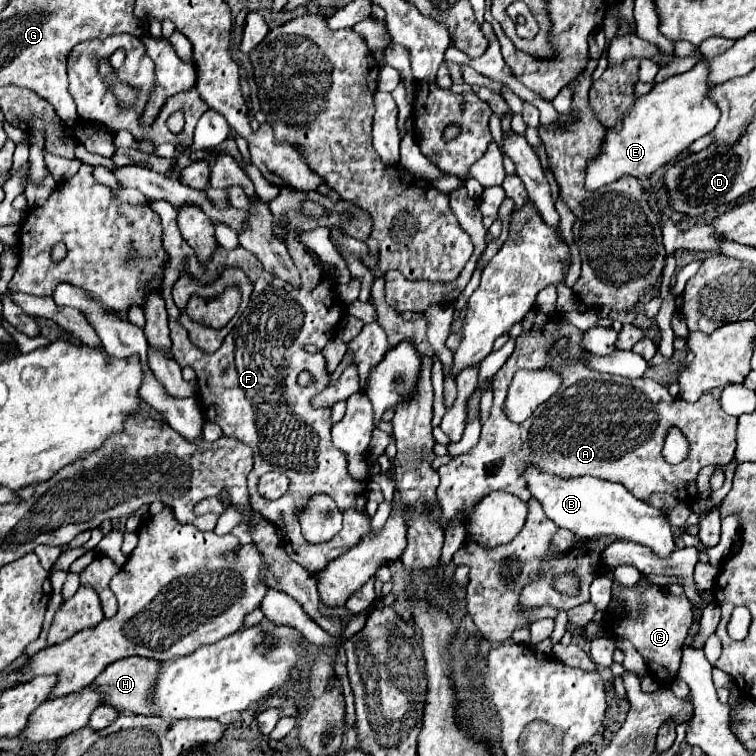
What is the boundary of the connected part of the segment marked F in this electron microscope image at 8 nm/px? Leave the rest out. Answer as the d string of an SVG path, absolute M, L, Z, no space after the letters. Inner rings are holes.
M283 188L281 194L269 202L269 206L277 224L289 230L287 248L291 258L295 260L295 266L299 268L301 288L295 290L291 284L267 274L263 266L259 266L257 258L253 254L247 254L247 250L243 250L241 246L235 250L219 248L217 258L223 260L223 264L227 266L241 268L255 288L249 306L245 308L233 330L227 334L221 348L213 354L207 354L191 344L187 330L177 322L179 308L171 298L171 290L183 272L199 282L207 282L207 272L203 272L199 260L195 258L195 252L183 240L177 228L175 208L167 206L167 202L151 202L151 208L161 216L163 244L171 256L165 270L163 298L167 302L167 312L171 322L175 360L181 368L191 366L197 372L197 382L201 388L197 398L203 406L205 418L209 422L219 424L225 436L241 438L241 442L253 448L255 466L247 477L251 507L261 512L263 516L269 516L271 522L275 522L275 526L285 538L287 554L297 564L301 564L307 572L317 574L327 566L329 560L337 558L339 554L355 546L359 538L369 530L369 516L365 512L367 482L355 482L349 476L345 454L341 450L335 450L335 446L331 444L331 418L329 418L331 410L315 410L309 402L315 394L319 394L319 390L323 390L323 386L327 386L329 376L325 372L325 358L321 350L331 340L333 336L331 332L335 332L339 326L343 304L335 294L335 284L325 276L325 268L319 262L319 256L313 250L309 250L305 244L301 244L295 232L315 229L322 225L322 221L326 221L328 228L338 224L343 234L365 242L371 234L371 218L365 210L359 210L350 202L341 200L335 203L329 196L323 196L319 192L297 192L287 188ZM307 200L321 204L329 215L319 220L312 220L304 214L291 214L293 206L301 206ZM281 212L287 212L289 222L281 222ZM347 214L355 214L355 222L347 223ZM305 344L317 346L317 352L307 354L303 350ZM303 370L311 372L313 376L313 384L307 388L297 384L297 376ZM271 468L287 468L285 474L291 482L289 490L279 500L265 500L263 496L257 494L259 476L271 472ZM315 494L329 494L335 500L337 508L343 512L343 530L333 540L323 544L309 544L303 538L297 520L297 508L301 508L297 500L311 498Z

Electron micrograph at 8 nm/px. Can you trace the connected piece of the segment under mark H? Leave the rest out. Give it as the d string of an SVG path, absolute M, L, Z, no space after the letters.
M129 656L109 664L87 688L97 690L103 696L103 704L113 706L119 712L133 712L133 714L147 716L147 712L151 712L151 706L147 706L147 690L151 690L151 682L155 682L155 674L159 674L159 666L161 662Z

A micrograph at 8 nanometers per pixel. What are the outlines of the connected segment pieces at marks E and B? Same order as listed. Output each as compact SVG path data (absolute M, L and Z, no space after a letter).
M697 62L689 72L667 78L655 84L649 94L635 98L623 118L613 128L605 130L601 152L587 162L585 190L597 190L623 176L633 176L637 180L647 178L685 152L697 138L709 134L719 122L719 108L707 98L709 90L707 68L703 62Z
M529 468L523 474L529 482L531 494L541 502L549 520L557 524L557 528L571 530L579 538L593 538L593 536L617 536L621 540L639 542L651 546L655 554L667 556L675 548L673 530L667 518L667 512L661 508L653 508L643 500L637 500L627 488L619 486L617 482L603 482L591 476L583 478L551 478L535 468Z

